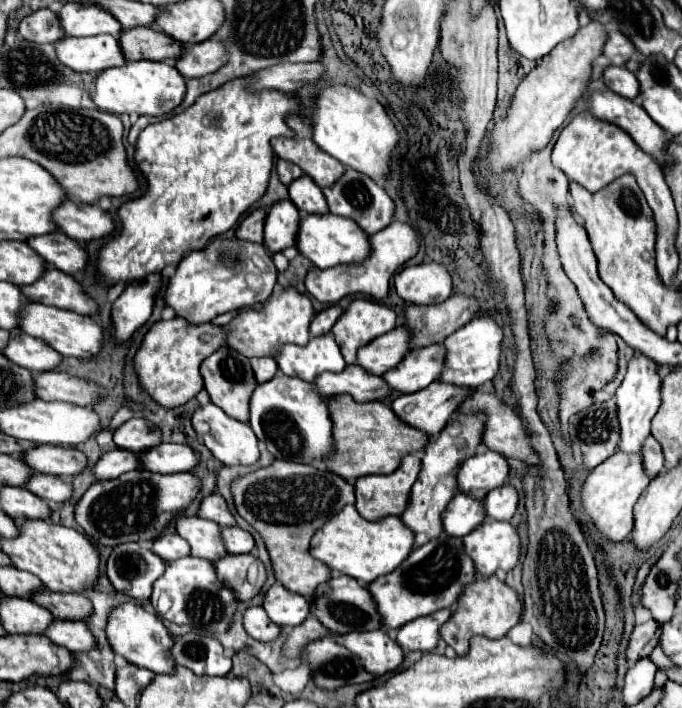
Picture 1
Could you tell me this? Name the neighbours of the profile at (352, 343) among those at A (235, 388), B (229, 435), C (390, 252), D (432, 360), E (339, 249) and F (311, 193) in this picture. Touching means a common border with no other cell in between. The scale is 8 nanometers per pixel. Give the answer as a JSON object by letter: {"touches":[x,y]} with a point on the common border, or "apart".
{"A":"apart","B":"apart","C":{"touches":[368,297]},"D":"apart","E":"apart","F":"apart"}

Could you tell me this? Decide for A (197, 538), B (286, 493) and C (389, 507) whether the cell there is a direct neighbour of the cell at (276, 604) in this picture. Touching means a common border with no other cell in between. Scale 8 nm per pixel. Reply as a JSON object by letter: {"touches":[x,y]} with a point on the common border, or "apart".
{"A":"apart","B":{"touches":[293,591]},"C":"apart"}

